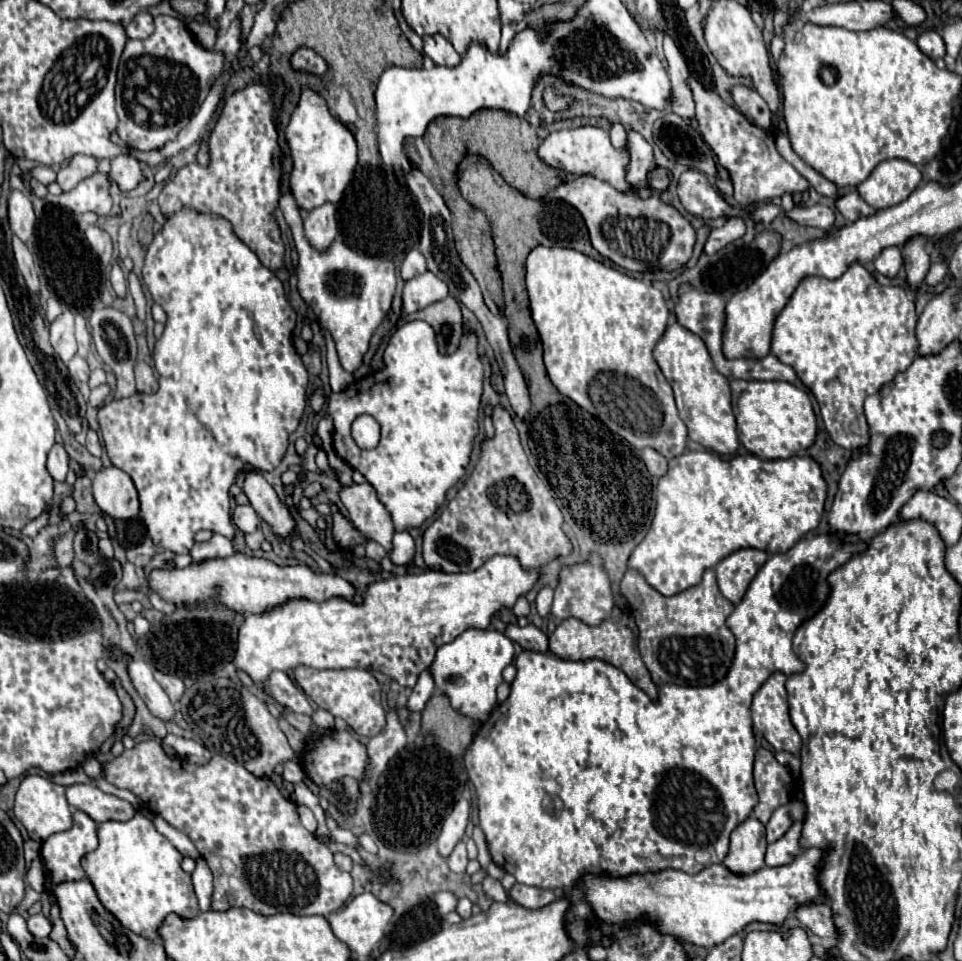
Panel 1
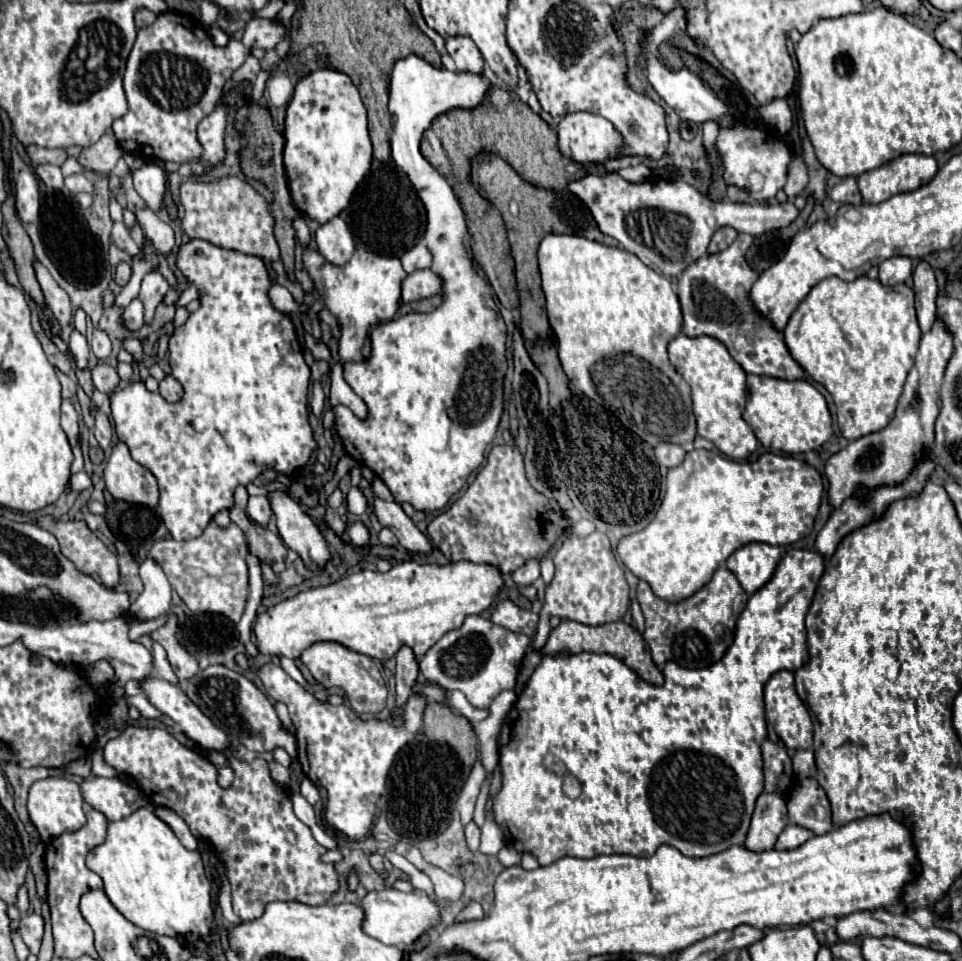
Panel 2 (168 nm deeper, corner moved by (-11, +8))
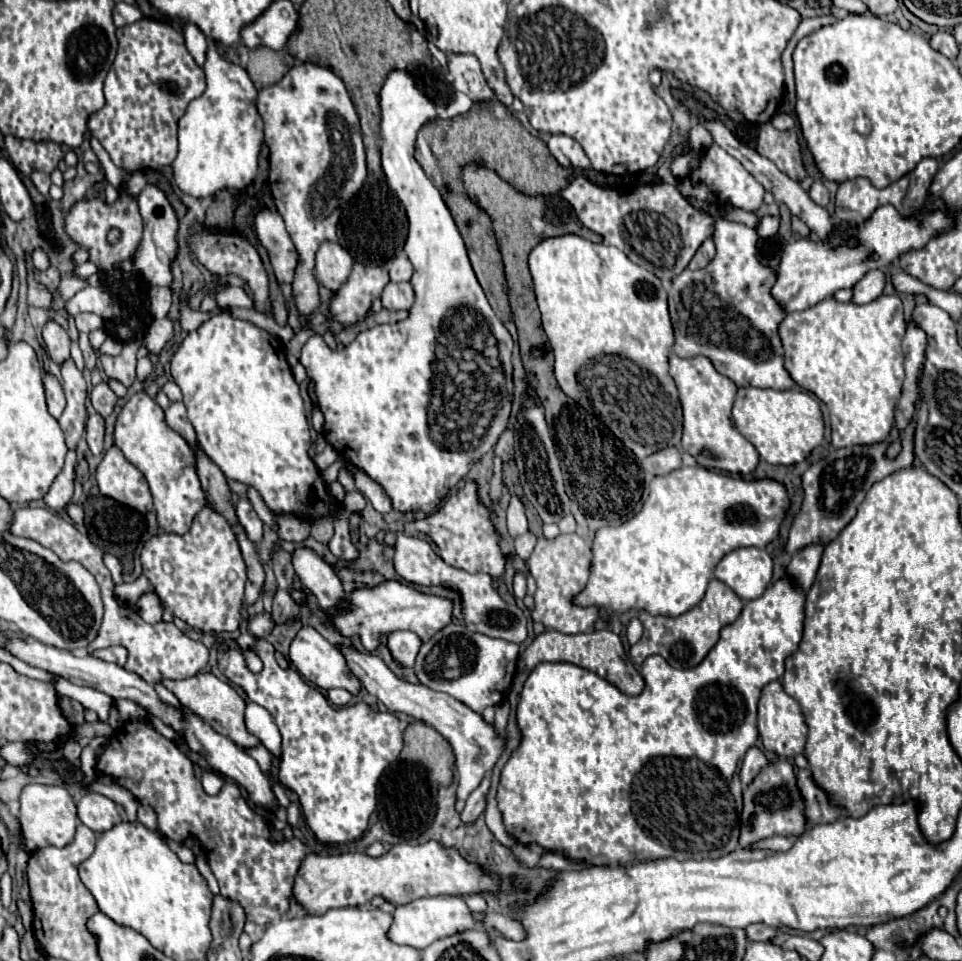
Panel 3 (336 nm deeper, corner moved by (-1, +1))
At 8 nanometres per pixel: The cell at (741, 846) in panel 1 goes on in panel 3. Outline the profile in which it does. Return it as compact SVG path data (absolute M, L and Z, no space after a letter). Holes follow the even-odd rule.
M774 760L768 766L764 766L758 776L744 788L744 810L742 810L742 820L740 820L740 846L748 848L758 840L764 838L772 838L772 836L798 836L806 830L808 826L808 818L806 818L806 804L804 798L796 786L796 780L792 784L792 776L794 766L786 760Z

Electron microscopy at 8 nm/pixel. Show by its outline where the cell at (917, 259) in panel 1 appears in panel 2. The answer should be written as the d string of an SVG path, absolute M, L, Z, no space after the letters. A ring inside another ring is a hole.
M920 261L914 269L914 293L916 293L916 313L922 333L932 327L932 319L936 319L936 297L938 285L934 269L928 261Z

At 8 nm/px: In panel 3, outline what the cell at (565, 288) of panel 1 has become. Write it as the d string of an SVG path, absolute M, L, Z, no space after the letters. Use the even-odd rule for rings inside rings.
M576 234L542 240L530 252L530 272L542 314L542 328L556 356L554 374L564 394L576 402L586 396L600 420L636 454L636 458L646 458L668 446L680 446L682 408L676 384L668 374L674 332L668 316L666 290L660 278L634 264L622 250L594 244Z

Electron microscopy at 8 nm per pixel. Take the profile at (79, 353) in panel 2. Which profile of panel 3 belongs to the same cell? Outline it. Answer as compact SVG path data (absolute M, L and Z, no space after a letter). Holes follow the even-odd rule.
M66 360L62 364L62 388L66 394L66 408L64 408L62 416L58 418L58 422L66 436L68 448L76 448L76 444L82 438L84 428L86 428L88 388L86 388L82 372L76 368L76 364L72 360Z

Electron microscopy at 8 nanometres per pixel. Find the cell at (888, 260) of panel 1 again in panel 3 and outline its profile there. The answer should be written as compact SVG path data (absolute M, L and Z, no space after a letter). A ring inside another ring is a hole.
M870 270L866 272L852 288L852 304L868 304L876 300L886 284L886 274L882 270Z

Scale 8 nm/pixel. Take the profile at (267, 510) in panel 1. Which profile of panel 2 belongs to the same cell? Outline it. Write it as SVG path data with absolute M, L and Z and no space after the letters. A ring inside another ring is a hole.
M274 489L266 497L276 515L282 541L302 557L308 569L322 569L330 559L330 549L310 515L286 491Z

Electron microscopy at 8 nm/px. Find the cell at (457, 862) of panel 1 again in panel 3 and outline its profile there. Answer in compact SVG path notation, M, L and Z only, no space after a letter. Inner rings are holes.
M486 776L486 778L480 782L480 786L468 796L466 806L464 806L464 810L462 810L462 820L464 820L464 822L474 822L474 820L484 812L488 790L490 790L490 776Z

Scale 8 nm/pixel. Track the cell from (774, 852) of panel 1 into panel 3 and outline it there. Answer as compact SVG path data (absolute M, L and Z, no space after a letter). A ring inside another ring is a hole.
M774 836L774 838L766 838L760 840L758 844L750 846L750 848L758 848L758 850L772 850L772 852L786 852L790 850L790 846L794 844L794 838L786 838L786 836Z

